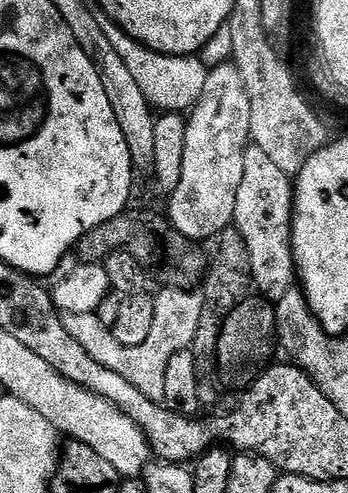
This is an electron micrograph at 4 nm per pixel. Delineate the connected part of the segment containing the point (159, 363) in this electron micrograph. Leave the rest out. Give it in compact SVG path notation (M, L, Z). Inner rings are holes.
M173 287L157 290L153 298L153 328L142 345L126 348L112 336L111 330L104 327L94 313L74 313L64 315L64 328L78 345L106 369L112 369L130 381L138 390L150 399L162 400L162 388L166 377L166 361L175 351L192 346L194 333L198 333L198 321L202 317L203 298L195 290L179 291Z

